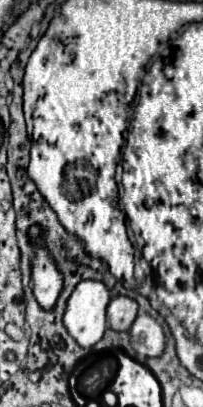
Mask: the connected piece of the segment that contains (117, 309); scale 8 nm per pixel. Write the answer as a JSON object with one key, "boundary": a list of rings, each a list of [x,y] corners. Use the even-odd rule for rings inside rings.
{"boundary":[[[117,296],[109,302],[109,308],[107,308],[107,322],[113,330],[129,330],[133,320],[137,318],[137,302],[127,298],[127,296]]]}

